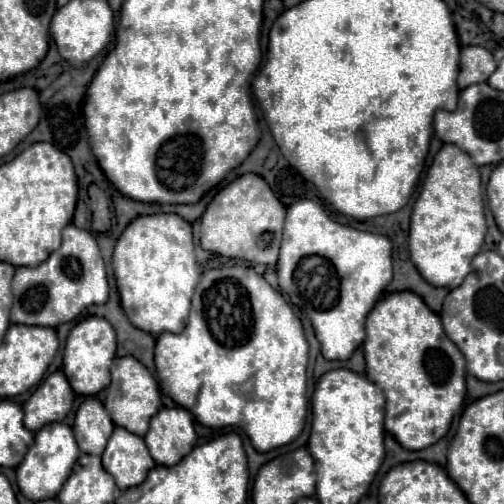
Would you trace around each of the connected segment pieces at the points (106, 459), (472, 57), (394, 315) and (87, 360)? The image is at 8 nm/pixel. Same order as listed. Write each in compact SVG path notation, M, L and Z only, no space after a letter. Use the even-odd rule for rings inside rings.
M114 427L102 453L102 465L120 489L128 489L142 483L156 463L140 435L134 435L124 427Z
M468 45L462 47L460 53L460 73L458 73L458 87L464 89L472 83L488 81L492 71L496 69L496 61L484 47Z
M412 291L388 293L372 307L366 317L366 339L362 349L366 359L366 377L386 395L386 431L392 433L396 441L410 451L418 451L440 441L448 433L454 413L462 409L466 395L466 365L458 347L454 347L454 343L442 331L440 317L428 309L420 295Z
M86 317L72 327L64 347L62 371L70 379L70 385L80 395L96 395L110 383L110 363L116 355L116 335L110 323L102 317Z

